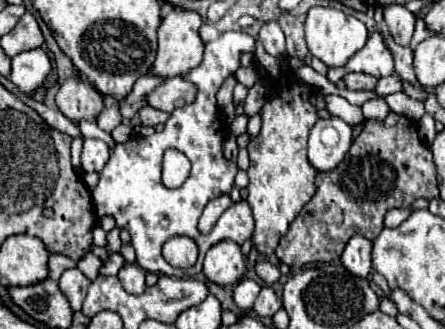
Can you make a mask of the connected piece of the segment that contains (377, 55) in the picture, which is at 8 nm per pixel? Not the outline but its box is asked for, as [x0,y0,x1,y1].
[328,32,394,82]

